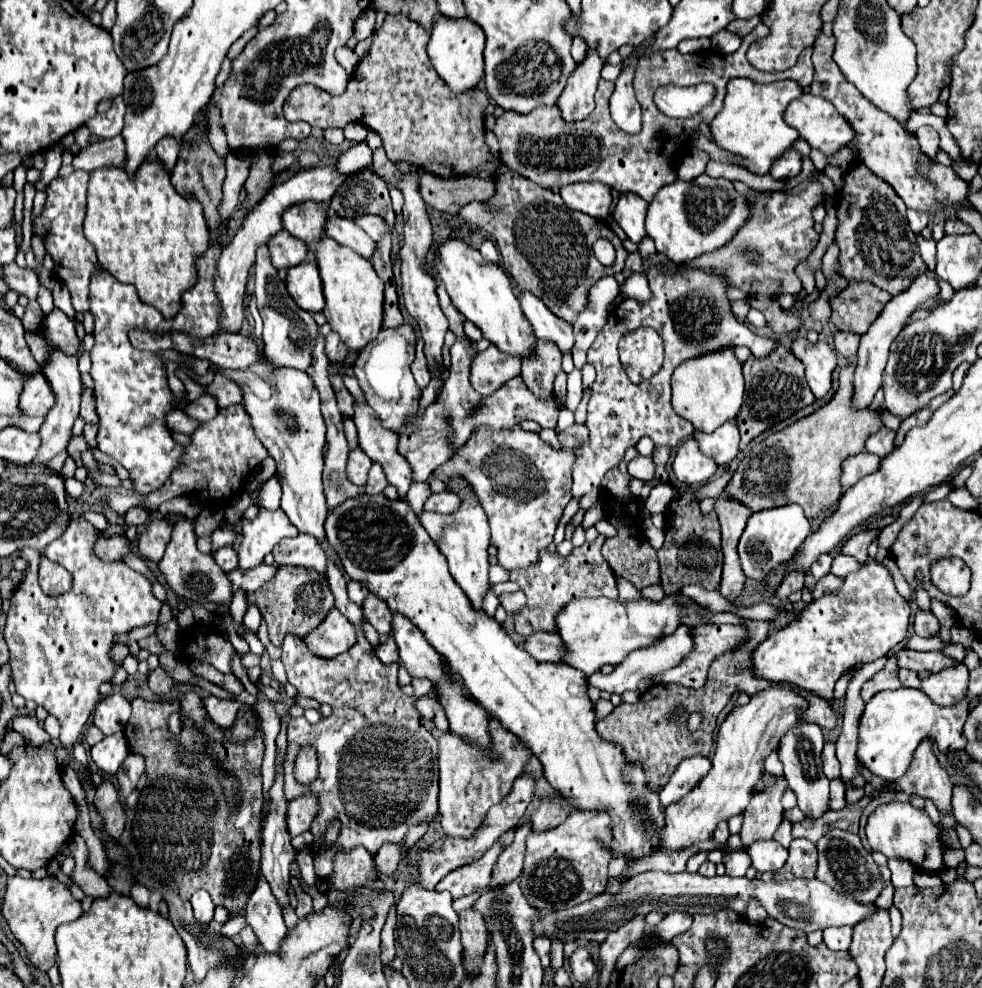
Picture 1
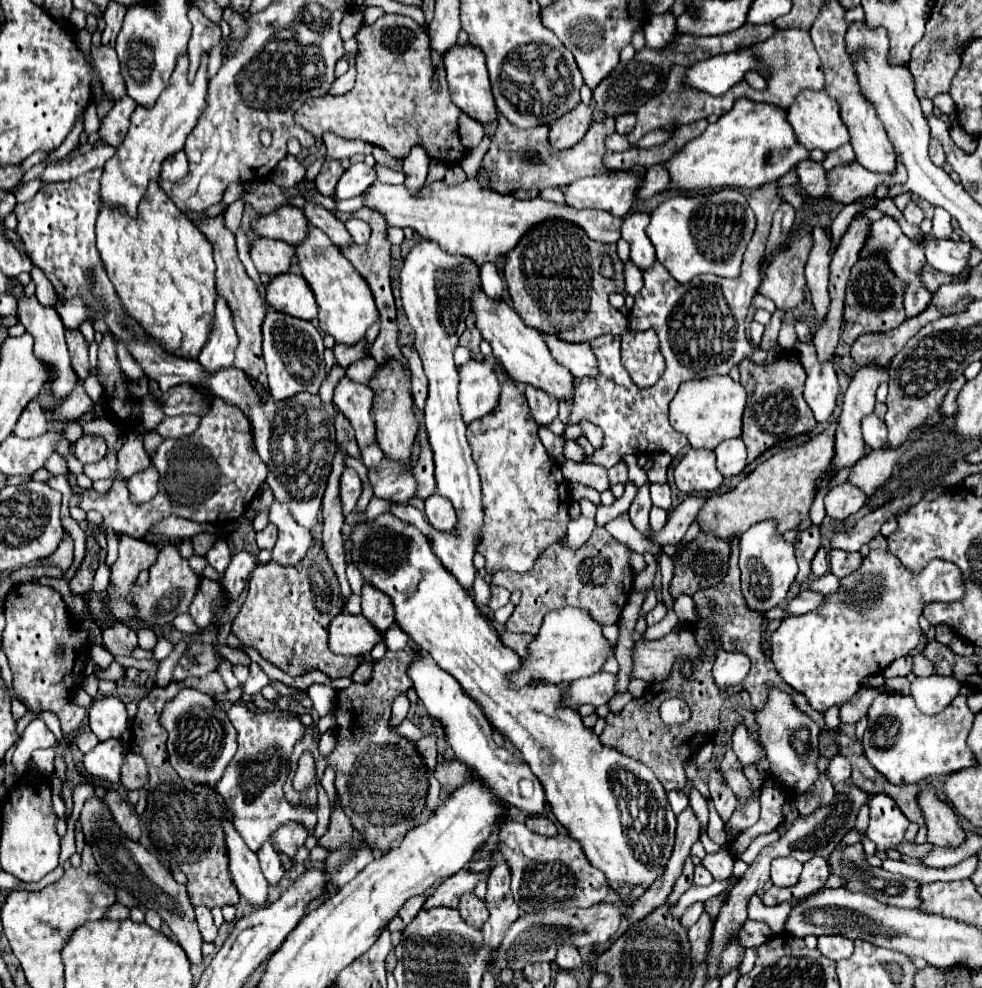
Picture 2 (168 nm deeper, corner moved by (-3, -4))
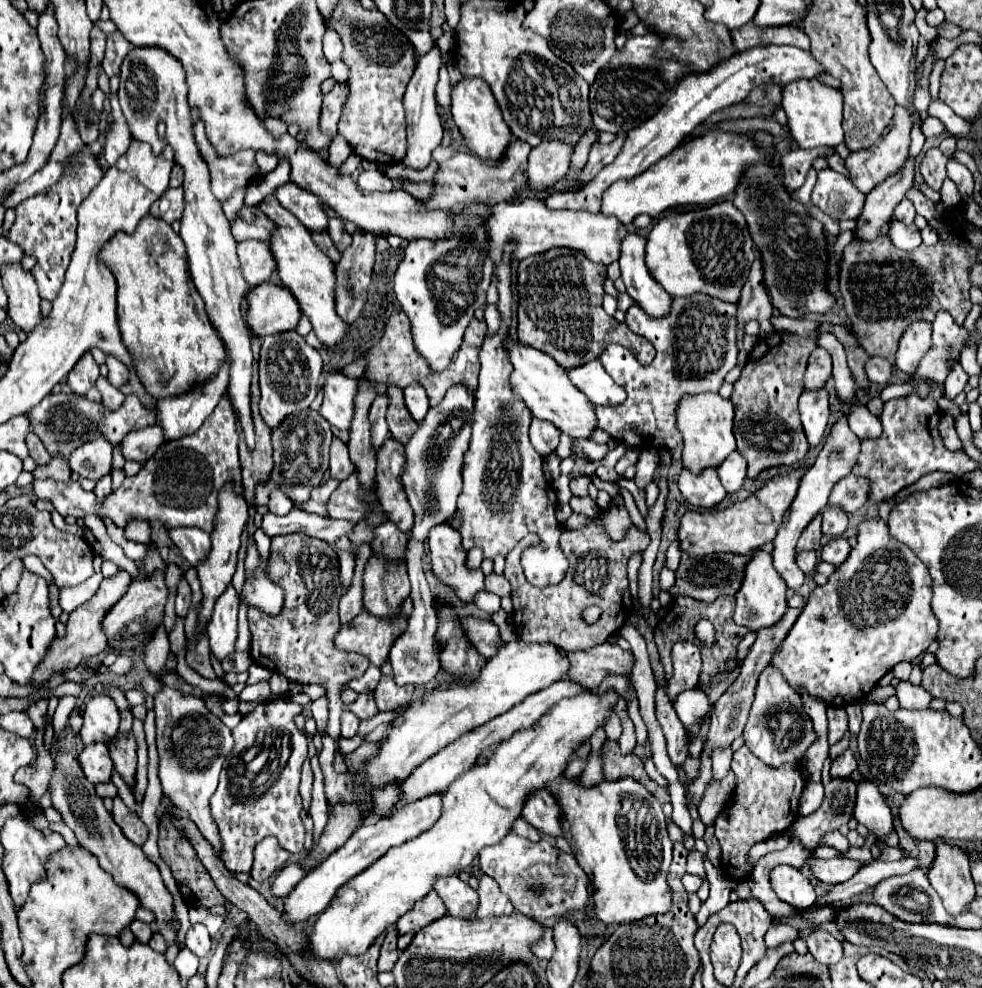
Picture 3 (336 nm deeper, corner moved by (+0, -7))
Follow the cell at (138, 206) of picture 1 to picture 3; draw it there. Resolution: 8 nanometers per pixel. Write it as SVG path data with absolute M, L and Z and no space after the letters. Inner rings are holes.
M145 215L133 235L119 233L107 241L101 251L101 259L117 279L117 323L121 339L131 353L131 359L135 359L135 373L147 393L151 393L157 401L183 395L197 383L203 385L219 373L219 367L225 361L223 343L219 343L215 327L211 327L211 321L207 319L205 301L193 285L183 239L171 229L169 223Z

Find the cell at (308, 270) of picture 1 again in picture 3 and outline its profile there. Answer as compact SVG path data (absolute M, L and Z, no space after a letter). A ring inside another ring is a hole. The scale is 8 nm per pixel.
M259 283L247 293L247 327L255 337L285 333L297 327L299 305L287 291L273 283Z

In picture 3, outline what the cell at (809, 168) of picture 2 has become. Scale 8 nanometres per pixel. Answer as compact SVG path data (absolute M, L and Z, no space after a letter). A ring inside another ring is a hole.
M823 169L819 171L817 185L813 189L813 205L837 221L857 219L863 211L865 195L849 177L833 169Z

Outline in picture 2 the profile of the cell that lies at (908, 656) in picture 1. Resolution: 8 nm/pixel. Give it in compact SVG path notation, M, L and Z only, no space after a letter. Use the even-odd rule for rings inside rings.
M908 654L908 656L902 656L898 660L894 660L882 674L886 678L892 678L892 676L908 676L912 672L912 662L914 662L914 656Z

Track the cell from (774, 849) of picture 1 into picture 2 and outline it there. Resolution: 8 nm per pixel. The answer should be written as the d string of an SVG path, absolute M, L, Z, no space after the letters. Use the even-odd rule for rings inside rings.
M790 856L776 858L770 868L770 880L776 886L790 886L790 884L796 884L800 872L802 872L802 862L798 862L796 858L790 858Z

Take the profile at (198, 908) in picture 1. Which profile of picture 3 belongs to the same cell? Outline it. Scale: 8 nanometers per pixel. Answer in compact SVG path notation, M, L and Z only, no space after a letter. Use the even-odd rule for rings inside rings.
M203 923L191 925L185 935L185 947L195 953L197 957L205 957L211 949L211 937L207 933L207 927Z

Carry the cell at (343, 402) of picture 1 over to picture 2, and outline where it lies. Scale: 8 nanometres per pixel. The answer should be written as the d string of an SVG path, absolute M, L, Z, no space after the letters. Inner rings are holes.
M336 410L336 440L338 440L338 444L342 442L344 452L346 452L348 456L360 458L360 448L358 448L358 444L356 444L354 430L352 430L348 418L344 418L338 410Z

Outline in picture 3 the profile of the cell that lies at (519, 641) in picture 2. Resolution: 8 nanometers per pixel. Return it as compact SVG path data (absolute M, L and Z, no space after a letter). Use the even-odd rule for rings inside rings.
M459 617L459 623L463 627L463 633L467 637L467 641L479 651L481 657L489 659L499 643L499 629L493 621L481 621L481 619L473 619L473 617Z

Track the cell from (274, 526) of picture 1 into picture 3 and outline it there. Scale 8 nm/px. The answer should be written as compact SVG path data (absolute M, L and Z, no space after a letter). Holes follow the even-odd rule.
M227 587L227 591L217 599L211 623L207 627L211 655L219 661L223 661L227 655L235 651L237 613L239 613L237 591L233 587Z

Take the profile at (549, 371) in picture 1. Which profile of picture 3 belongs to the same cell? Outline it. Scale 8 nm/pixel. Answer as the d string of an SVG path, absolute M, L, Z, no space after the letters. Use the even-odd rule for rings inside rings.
M533 417L531 429L529 429L529 437L531 437L531 445L535 447L535 451L541 457L551 455L559 445L559 431L555 431L555 427L551 427L549 423L543 423L535 417Z

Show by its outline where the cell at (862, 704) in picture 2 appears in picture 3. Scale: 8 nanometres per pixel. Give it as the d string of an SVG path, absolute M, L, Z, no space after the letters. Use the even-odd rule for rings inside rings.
M829 707L827 709L827 721L829 721L829 727L827 727L827 739L829 739L829 745L835 745L847 731L847 713L843 707Z

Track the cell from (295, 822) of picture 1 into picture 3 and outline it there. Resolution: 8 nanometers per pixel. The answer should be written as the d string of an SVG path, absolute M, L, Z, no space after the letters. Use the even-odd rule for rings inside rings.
M267 837L261 843L255 845L253 851L253 867L251 867L251 877L255 881L267 881L271 875L275 875L279 869L285 867L289 855L287 851L281 851L279 843L275 839Z

